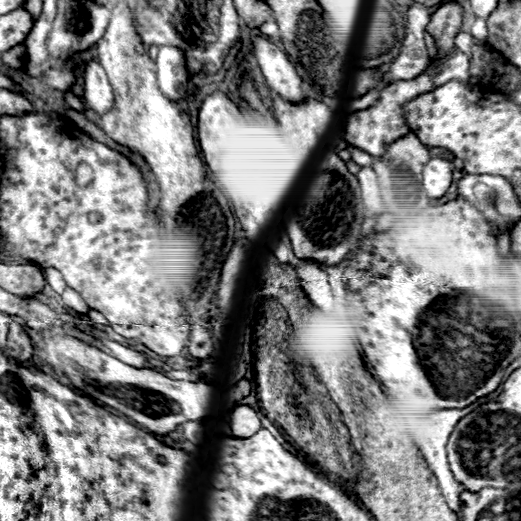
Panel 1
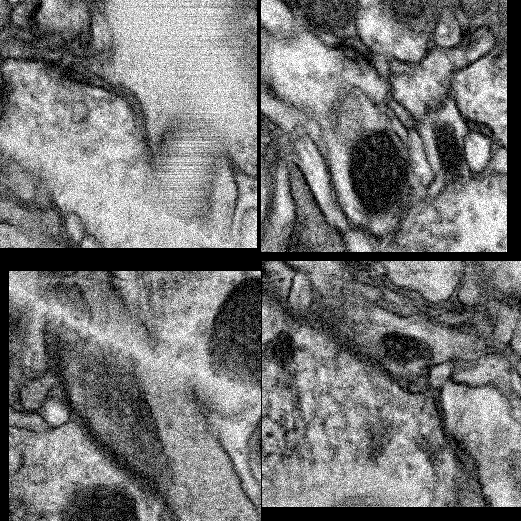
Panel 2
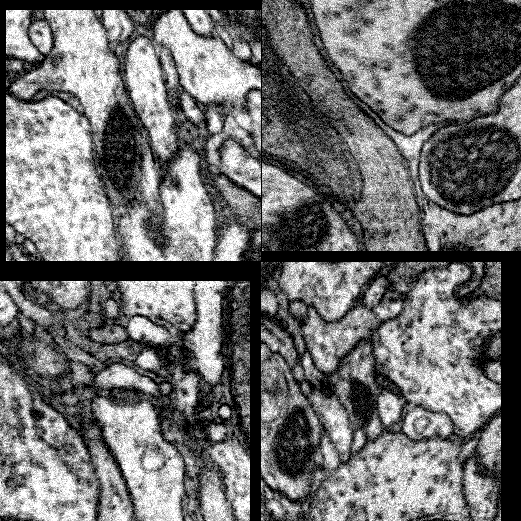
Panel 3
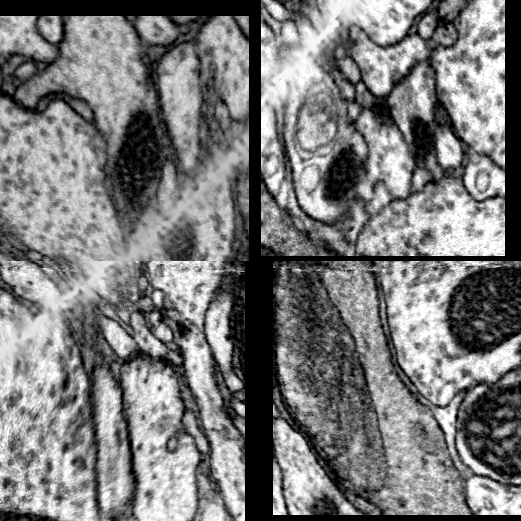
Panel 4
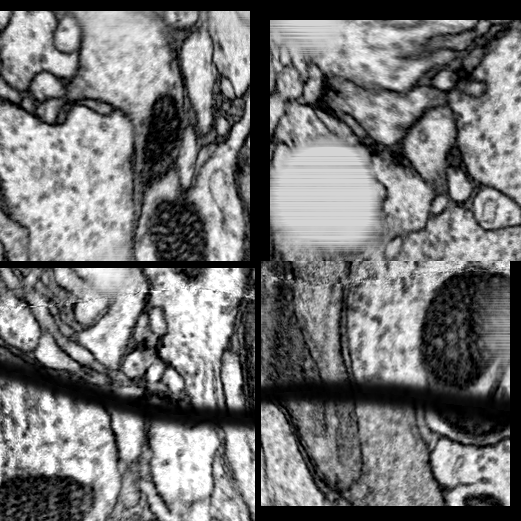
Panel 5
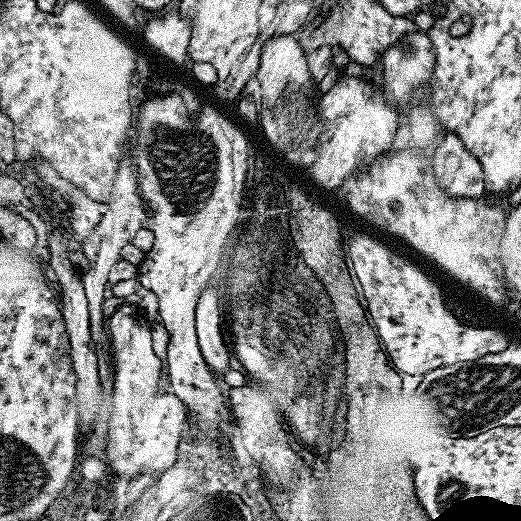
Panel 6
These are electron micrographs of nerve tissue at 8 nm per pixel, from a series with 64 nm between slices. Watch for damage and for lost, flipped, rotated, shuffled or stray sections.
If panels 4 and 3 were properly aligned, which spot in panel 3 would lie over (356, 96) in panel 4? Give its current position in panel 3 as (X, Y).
(301, 368)

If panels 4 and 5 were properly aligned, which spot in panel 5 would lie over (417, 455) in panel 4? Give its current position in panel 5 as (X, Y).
(389, 428)

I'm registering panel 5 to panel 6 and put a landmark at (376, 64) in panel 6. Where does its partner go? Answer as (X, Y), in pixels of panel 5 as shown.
(398, 139)

